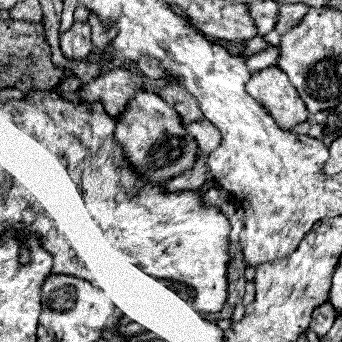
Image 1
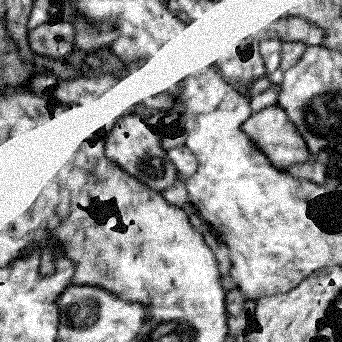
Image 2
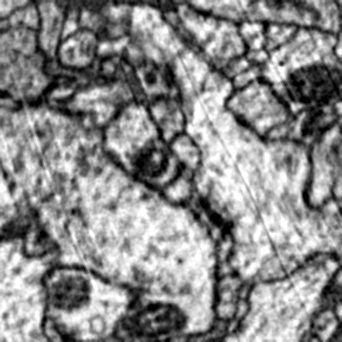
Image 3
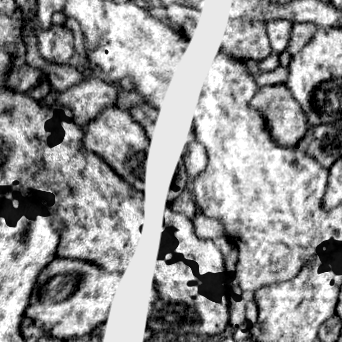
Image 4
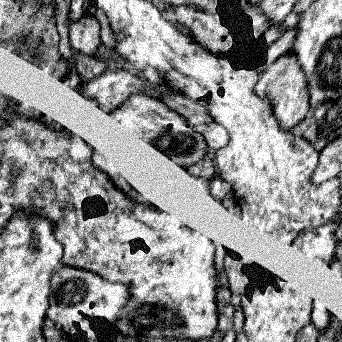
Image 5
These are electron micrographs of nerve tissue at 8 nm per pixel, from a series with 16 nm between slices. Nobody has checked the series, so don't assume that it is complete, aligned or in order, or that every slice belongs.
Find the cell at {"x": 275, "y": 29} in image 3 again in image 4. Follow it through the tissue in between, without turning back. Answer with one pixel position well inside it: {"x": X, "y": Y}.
{"x": 302, "y": 34}

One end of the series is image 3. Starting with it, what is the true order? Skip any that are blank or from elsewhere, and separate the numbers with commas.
3, 2, 1, 5, 4

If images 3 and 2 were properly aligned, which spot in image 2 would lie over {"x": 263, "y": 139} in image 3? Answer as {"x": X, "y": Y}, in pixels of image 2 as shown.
{"x": 278, "y": 172}

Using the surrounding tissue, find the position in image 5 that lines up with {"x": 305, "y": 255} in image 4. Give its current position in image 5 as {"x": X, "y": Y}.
{"x": 294, "y": 228}

